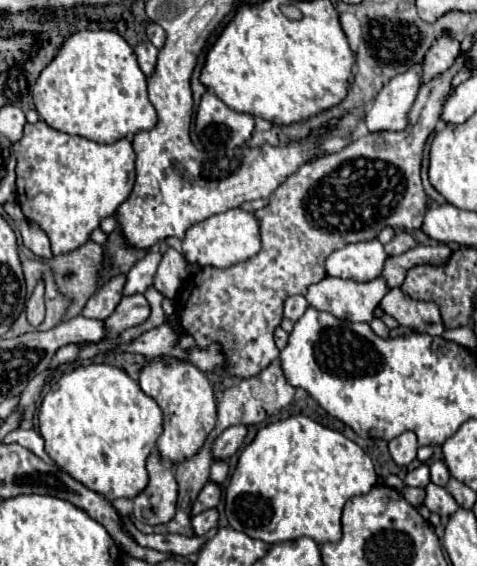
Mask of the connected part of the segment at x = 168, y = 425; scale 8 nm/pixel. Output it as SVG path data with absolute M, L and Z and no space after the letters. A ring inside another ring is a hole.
M161 357L149 361L141 369L139 385L145 395L155 399L155 403L163 411L163 433L157 439L157 451L163 461L181 463L197 455L203 447L209 431L215 427L215 395L213 387L203 371L193 367L191 363L177 361L173 357Z

